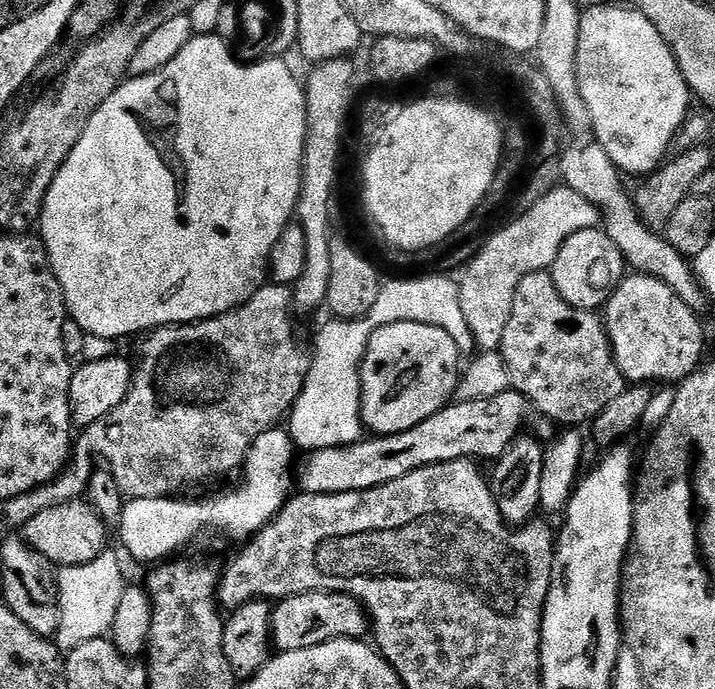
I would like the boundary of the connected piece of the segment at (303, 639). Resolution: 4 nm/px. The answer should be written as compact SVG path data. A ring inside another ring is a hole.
M307 592L279 601L272 610L271 643L277 653L290 650L306 650L306 646L318 646L331 640L359 640L367 637L370 632L370 621L364 611L364 605L359 604L353 596L341 592Z

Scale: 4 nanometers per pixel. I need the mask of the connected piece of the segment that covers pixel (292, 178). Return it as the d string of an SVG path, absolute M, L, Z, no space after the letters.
M216 34L193 35L190 43L182 50L182 54L178 54L178 58L174 58L174 62L170 62L162 70L158 70L149 76L134 76L125 79L124 83L114 90L114 94L110 94L110 98L106 98L106 102L102 102L102 106L98 106L98 110L90 118L82 138L78 138L78 146L74 146L74 150L66 158L66 162L58 170L58 174L46 194L44 207L38 221L38 229L40 228L38 236L44 242L44 249L48 251L50 266L64 291L64 302L68 306L69 317L76 320L78 326L87 335L119 341L120 336L132 336L135 332L148 334L155 329L166 328L171 324L193 324L196 320L209 320L234 310L240 304L246 303L259 288L264 287L266 277L269 275L268 259L272 257L274 242L278 242L282 230L286 230L286 226L293 223L296 214L296 203L300 197L300 187L304 177L304 145L308 143L308 115L306 114L306 98L304 97L301 81L296 81L295 74L283 64L283 59L280 58L264 58L259 62L241 62L234 55L229 41L227 44L226 41L219 40L218 37L219 35Z

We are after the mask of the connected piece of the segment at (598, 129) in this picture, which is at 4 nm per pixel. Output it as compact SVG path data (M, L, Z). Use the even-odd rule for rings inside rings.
M596 4L583 9L582 26L578 30L578 86L586 106L590 110L595 143L610 154L621 173L628 172L635 178L643 178L656 171L669 155L680 127L690 115L688 107L694 104L691 88L678 66L670 46L648 21L648 17L635 8L612 4Z

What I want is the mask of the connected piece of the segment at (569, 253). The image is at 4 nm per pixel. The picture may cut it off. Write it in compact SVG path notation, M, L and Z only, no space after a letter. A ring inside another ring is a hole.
M594 227L566 238L562 250L558 250L558 258L552 263L550 271L558 294L562 294L562 298L570 306L600 310L607 305L612 293L624 279L626 265L624 255L620 253L618 246L614 246L607 231Z

